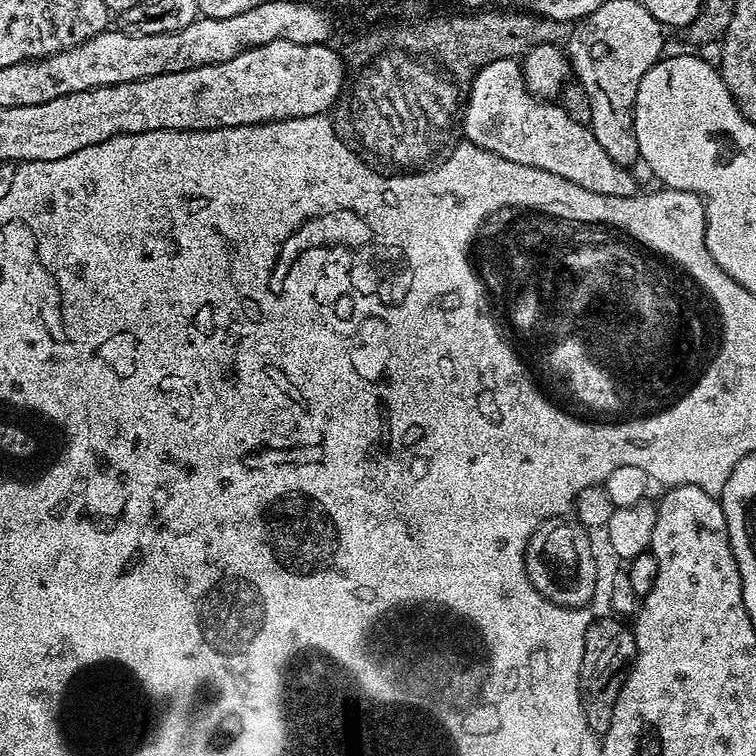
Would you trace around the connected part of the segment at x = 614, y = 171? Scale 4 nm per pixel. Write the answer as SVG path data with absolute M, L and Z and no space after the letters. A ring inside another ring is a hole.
M499 60L482 66L476 72L466 92L466 103L462 108L462 136L467 143L476 144L479 148L490 150L502 158L518 162L522 166L534 166L560 178L566 178L586 190L594 190L594 194L619 194L624 198L637 195L636 180L627 167L621 166L602 150L598 138L592 136L591 127L587 123L579 124L577 117L569 114L567 107L556 105L547 99L536 96L526 86L524 69L516 60Z

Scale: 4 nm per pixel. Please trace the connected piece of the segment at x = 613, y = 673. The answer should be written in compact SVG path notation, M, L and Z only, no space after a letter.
M597 619L586 630L586 646L582 650L580 667L580 701L582 714L589 733L603 734L610 730L610 718L614 718L614 702L622 690L628 669L636 658L636 634L623 619Z

